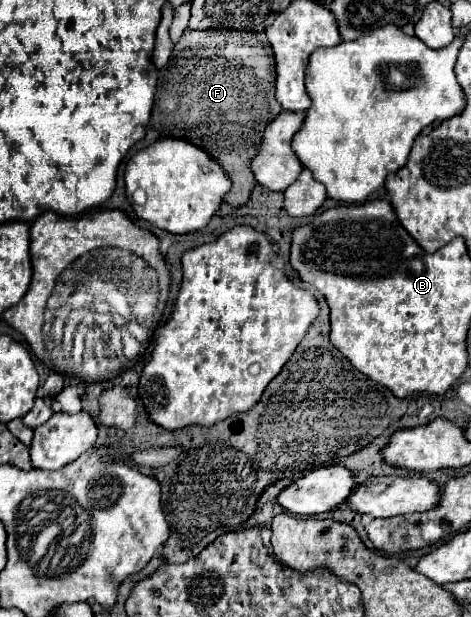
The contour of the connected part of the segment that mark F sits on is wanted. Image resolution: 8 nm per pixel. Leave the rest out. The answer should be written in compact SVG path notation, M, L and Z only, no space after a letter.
M187 28L169 58L169 64L159 70L155 106L151 112L151 128L159 130L161 136L185 138L201 148L205 148L221 166L231 174L233 188L225 196L225 202L233 206L243 206L249 202L251 190L255 186L249 162L259 150L259 142L267 124L271 124L281 112L281 104L275 100L275 58L273 48L265 32L245 32L245 30L191 30Z

